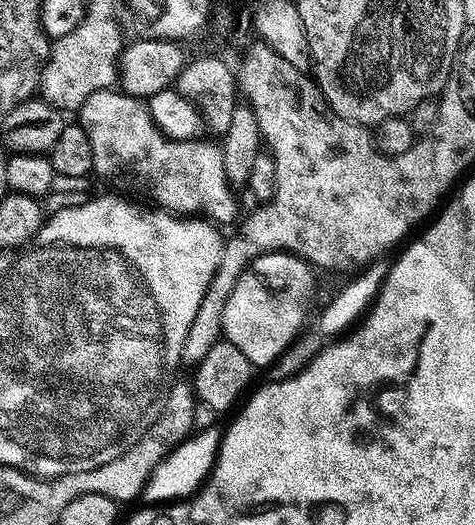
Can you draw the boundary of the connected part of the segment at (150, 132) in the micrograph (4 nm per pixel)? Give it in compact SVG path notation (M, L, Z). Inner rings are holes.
M114 88L96 90L96 94L92 94L88 102L77 109L76 120L81 124L84 134L88 134L88 143L92 146L93 175L99 176L104 183L111 184L115 193L125 194L130 198L143 196L144 199L151 200L146 202L155 209L178 218L205 218L218 226L235 223L240 204L236 199L235 189L226 180L222 149L217 143L209 144L206 138L174 140L166 136L154 125L149 107L141 99L132 98L128 93Z

